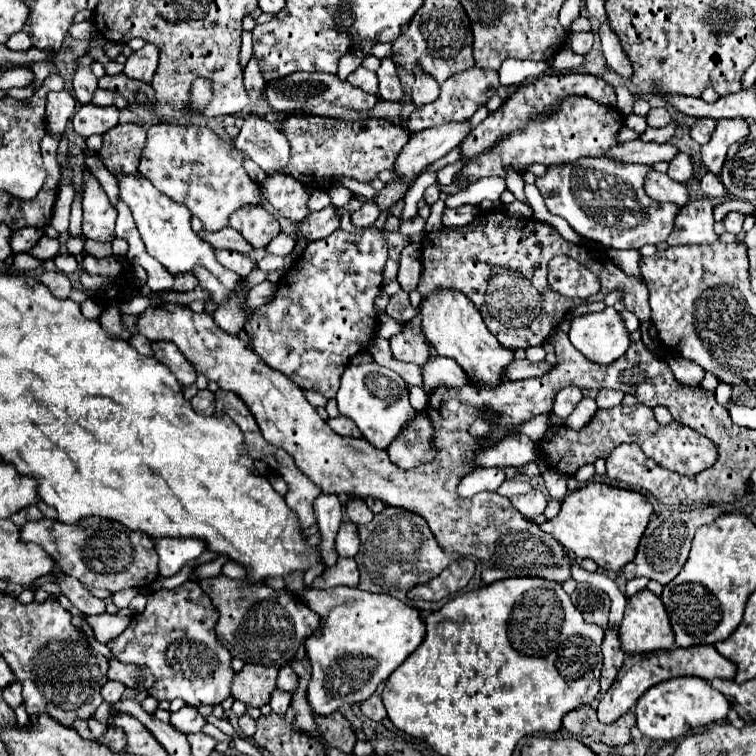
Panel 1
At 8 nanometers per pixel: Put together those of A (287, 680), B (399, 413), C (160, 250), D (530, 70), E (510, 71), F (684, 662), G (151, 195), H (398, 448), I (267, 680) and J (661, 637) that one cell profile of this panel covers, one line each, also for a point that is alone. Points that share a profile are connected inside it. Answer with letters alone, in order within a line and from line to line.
A
B
C G
D E
F
H
I
J

